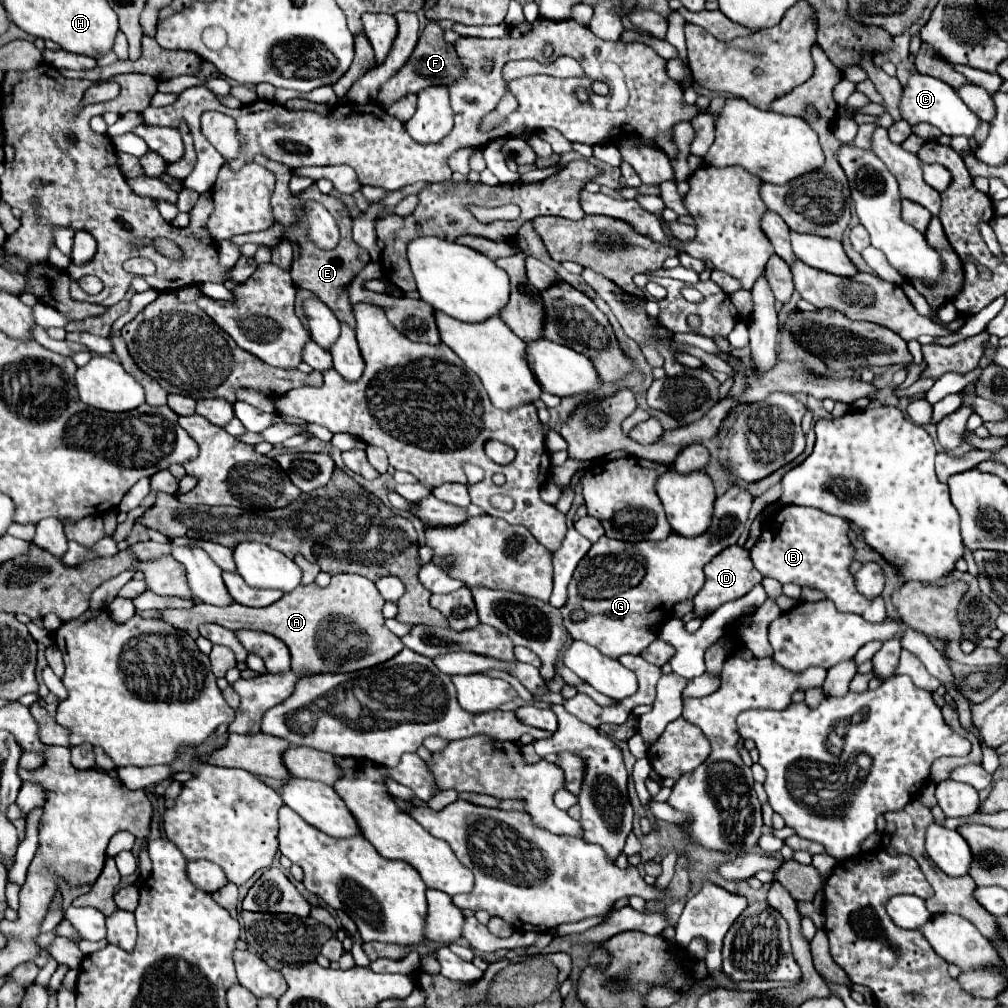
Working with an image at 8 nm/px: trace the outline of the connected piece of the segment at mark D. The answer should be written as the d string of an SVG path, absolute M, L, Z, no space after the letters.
M731 545L731 547L727 547L725 551L721 551L717 557L713 557L707 565L705 565L705 585L703 585L703 589L695 595L695 599L693 599L693 609L695 609L695 613L697 613L697 617L699 619L703 619L705 615L709 615L709 613L713 613L715 609L719 609L723 603L727 603L727 601L735 601L735 599L739 599L739 597L743 597L743 595L747 595L757 583L761 583L761 575L757 575L757 571L755 571L755 567L753 567L753 563L751 563L751 557L749 557L749 553L743 549L743 547L739 547L739 545Z

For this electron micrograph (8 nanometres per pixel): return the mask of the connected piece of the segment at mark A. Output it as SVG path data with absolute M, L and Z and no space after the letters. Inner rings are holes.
M333 575L329 587L319 589L313 585L299 585L293 593L283 595L277 603L253 609L239 603L229 607L213 607L197 603L191 609L165 609L163 621L187 631L197 639L197 627L201 623L217 623L231 631L255 629L279 637L291 651L291 669L301 673L349 673L373 667L395 657L403 643L385 627L381 613L385 601L381 599L375 583L363 575ZM335 635L335 643L333 643Z

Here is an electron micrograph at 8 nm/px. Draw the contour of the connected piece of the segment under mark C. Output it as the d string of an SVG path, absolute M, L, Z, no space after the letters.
M915 73L909 77L907 87L903 89L903 99L901 99L901 115L903 119L907 119L911 125L919 123L919 121L927 121L931 125L935 125L937 129L941 129L941 133L945 135L963 135L963 137L975 137L977 129L981 127L981 119L977 119L977 115L973 115L973 111L969 111L969 107L961 101L961 97L957 95L957 91L935 79L935 77L925 77L921 73Z

